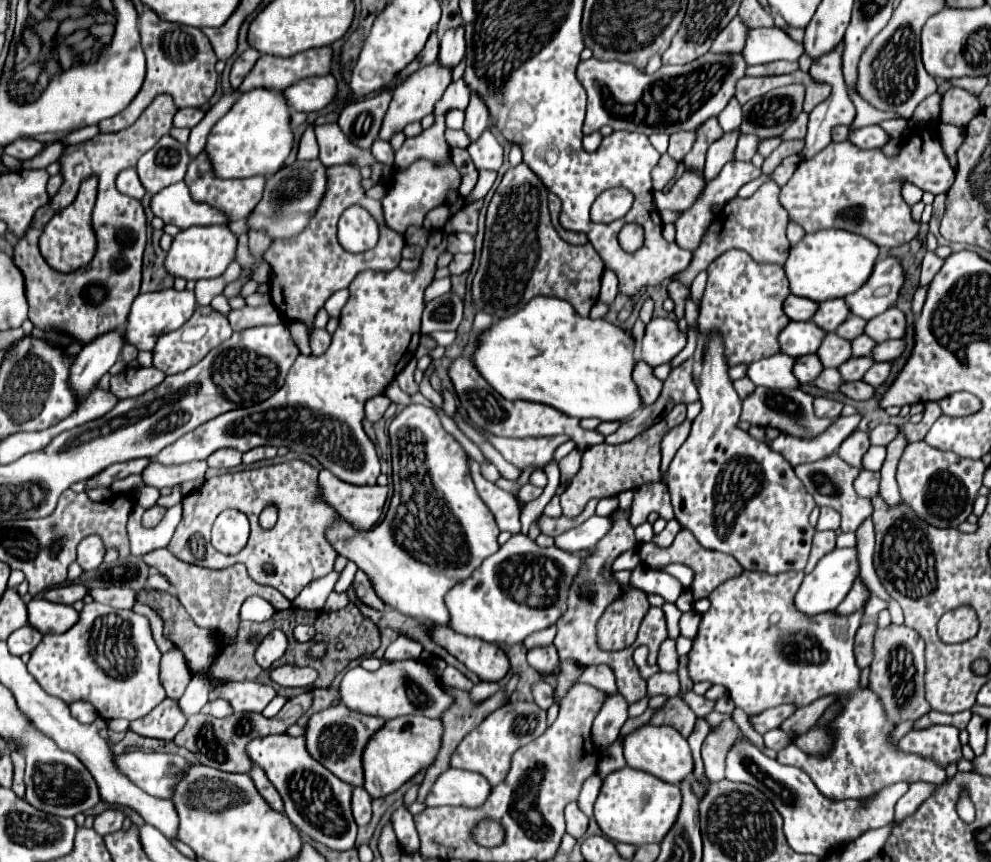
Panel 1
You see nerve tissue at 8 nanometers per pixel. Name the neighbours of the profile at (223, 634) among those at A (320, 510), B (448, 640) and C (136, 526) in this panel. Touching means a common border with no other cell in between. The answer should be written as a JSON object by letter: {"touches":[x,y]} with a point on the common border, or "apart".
{"A":{"touches":[230,566]},"B":"apart","C":{"touches":[155,550]}}

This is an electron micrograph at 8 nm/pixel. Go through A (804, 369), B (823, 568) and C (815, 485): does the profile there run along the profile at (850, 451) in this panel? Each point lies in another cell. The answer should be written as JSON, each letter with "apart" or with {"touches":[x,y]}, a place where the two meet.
{"A":"apart","B":"apart","C":{"touches":[845,461]}}

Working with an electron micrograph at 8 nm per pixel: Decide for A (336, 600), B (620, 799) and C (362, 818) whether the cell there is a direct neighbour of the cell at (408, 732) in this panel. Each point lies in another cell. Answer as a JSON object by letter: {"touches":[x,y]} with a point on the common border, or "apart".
{"A":"apart","B":"apart","C":{"touches":[368,792]}}

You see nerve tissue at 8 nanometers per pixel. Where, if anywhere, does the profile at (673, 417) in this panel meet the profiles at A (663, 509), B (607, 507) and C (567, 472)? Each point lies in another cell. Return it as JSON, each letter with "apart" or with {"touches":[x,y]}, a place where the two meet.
{"A":{"touches":[647,482]},"B":{"touches":[608,496]},"C":{"touches":[577,471]}}

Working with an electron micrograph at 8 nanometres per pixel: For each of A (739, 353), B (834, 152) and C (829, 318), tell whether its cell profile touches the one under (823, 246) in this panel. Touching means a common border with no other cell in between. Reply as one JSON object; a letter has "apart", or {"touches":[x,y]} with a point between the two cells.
{"A":{"touches":[787,280]},"B":{"touches":[849,232]},"C":{"touches":[831,298]}}

